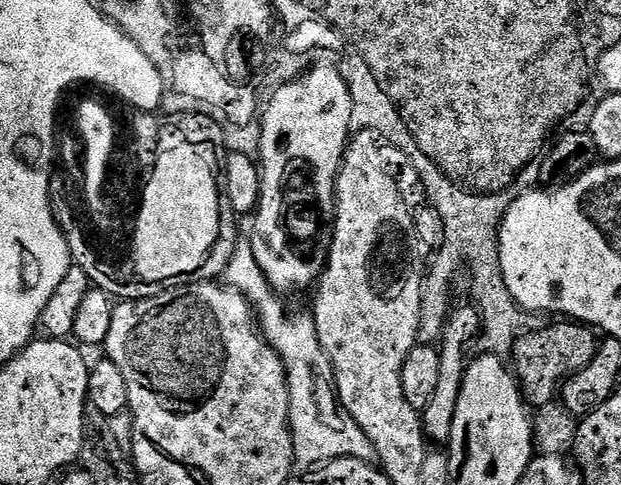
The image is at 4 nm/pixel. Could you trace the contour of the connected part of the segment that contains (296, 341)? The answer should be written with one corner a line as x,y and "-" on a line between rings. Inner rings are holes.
239,240
236,251
224,274
224,281
229,288
234,289
240,295
244,295
246,302
256,314
256,328
262,338
269,343
280,355
280,359
286,368
286,386
288,387
288,415
290,416
290,434
295,452
312,451
318,453
319,462
329,463
336,459
360,459
361,461
377,462
376,447
372,447
372,439
360,431
356,419
348,415
348,411
338,402
338,390
334,388
334,368
324,351
320,347
320,341
316,335
313,316
302,313
289,313
286,310
283,294
268,283
264,271
260,271
260,263
256,263
256,255
252,255
252,247
249,240

